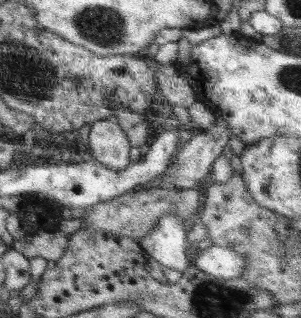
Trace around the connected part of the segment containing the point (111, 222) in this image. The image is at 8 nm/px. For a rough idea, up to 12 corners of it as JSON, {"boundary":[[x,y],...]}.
{"boundary":[[198,186],[131,190],[87,208],[86,225],[140,239],[163,214],[202,206]]}

